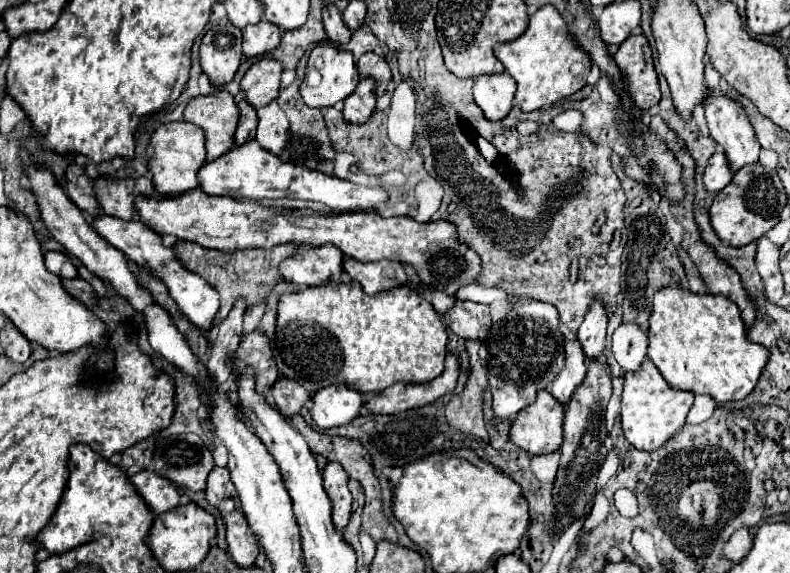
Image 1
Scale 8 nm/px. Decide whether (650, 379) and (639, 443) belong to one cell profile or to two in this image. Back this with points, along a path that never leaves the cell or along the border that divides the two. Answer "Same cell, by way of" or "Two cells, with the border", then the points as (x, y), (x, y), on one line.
Same cell, by way of (639, 410)

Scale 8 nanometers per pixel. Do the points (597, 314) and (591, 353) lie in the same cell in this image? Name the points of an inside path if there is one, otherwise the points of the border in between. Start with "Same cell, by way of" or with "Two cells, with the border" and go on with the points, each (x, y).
Same cell, by way of (598, 344)

